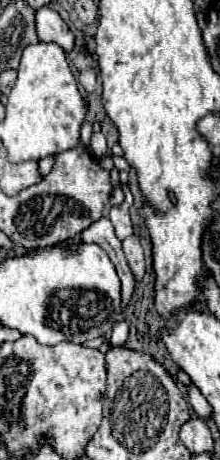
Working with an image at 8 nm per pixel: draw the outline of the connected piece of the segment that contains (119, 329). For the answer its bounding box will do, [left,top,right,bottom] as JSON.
[109,321,129,347]

